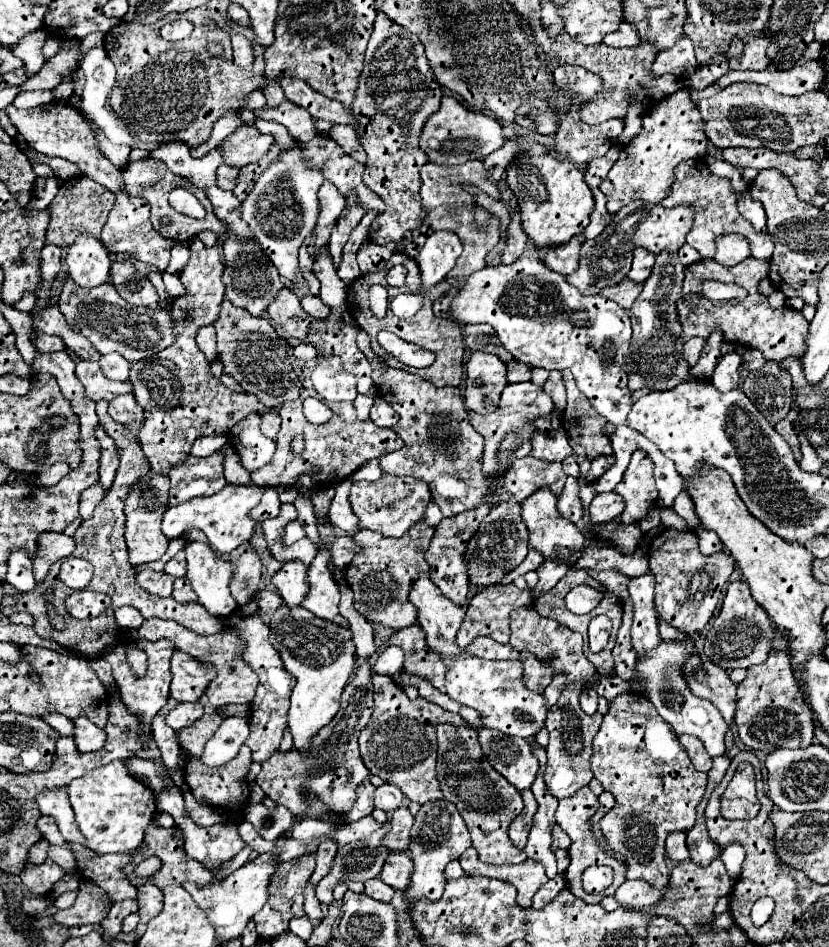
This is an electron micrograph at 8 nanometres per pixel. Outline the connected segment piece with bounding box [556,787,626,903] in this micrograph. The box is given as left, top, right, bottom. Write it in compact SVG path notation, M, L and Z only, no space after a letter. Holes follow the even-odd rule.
M590 787L580 789L576 795L572 795L572 797L568 797L568 799L562 799L560 805L558 805L558 809L556 809L556 823L558 823L558 825L570 835L570 839L572 839L572 845L570 845L570 849L568 849L570 865L568 865L568 869L566 869L566 881L568 881L570 891L572 891L578 899L582 899L584 903L598 903L604 895L614 895L616 889L618 889L618 887L624 883L624 879L626 879L626 865L624 865L622 861L614 859L614 857L608 857L608 855L598 847L598 843L596 843L596 839L594 839L594 835L592 835L592 827L588 825L588 819L596 813L596 809L598 809L598 797L590 791ZM590 865L608 865L608 867L612 867L612 871L614 871L614 881L612 881L612 885L610 885L608 889L604 889L602 893L598 893L598 895L588 895L588 893L582 889L582 873L584 873L584 869L590 867Z

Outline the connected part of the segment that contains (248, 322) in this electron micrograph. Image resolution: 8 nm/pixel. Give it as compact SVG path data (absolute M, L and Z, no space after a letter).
M228 299L222 301L222 311L216 327L216 351L224 373L234 377L246 393L254 393L264 405L274 407L284 401L294 401L302 389L302 369L292 355L292 345L282 339L272 323L262 317L252 317L246 309L234 307Z

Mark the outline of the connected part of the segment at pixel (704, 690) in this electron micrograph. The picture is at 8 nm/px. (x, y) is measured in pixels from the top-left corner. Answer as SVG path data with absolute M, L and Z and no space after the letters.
M690 655L682 667L682 675L688 689L696 697L712 701L726 719L726 723L732 721L736 707L736 685L730 681L724 669L720 669L708 659Z

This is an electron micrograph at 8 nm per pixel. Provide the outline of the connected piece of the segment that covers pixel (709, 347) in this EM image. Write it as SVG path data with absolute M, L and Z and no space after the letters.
M720 331L710 333L708 343L706 343L706 349L702 351L698 363L690 369L696 379L710 379L710 377L712 377L714 367L718 364L718 357L721 356L721 343L722 333L720 333Z

